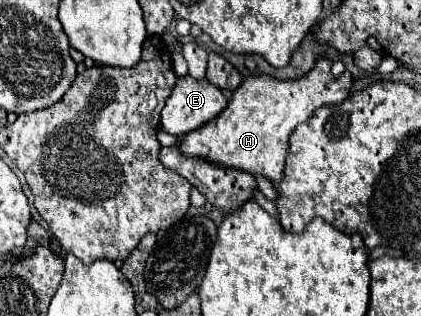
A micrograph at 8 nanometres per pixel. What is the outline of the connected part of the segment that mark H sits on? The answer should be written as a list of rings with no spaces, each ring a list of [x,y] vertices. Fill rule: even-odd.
[[[318,56],[314,68],[302,78],[276,80],[268,74],[250,74],[232,94],[232,100],[214,120],[202,124],[184,136],[180,150],[188,156],[202,156],[210,162],[262,174],[274,182],[282,180],[284,160],[288,156],[288,140],[294,128],[306,122],[312,112],[326,104],[338,104],[350,96],[354,78],[346,70],[334,78],[330,72],[332,62]]]

